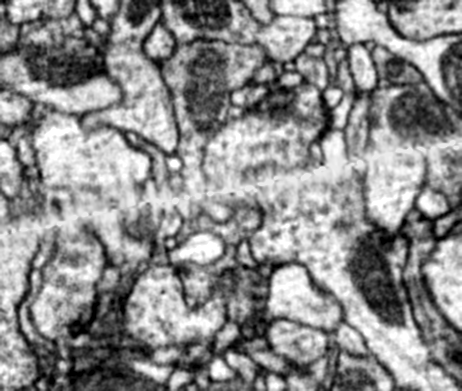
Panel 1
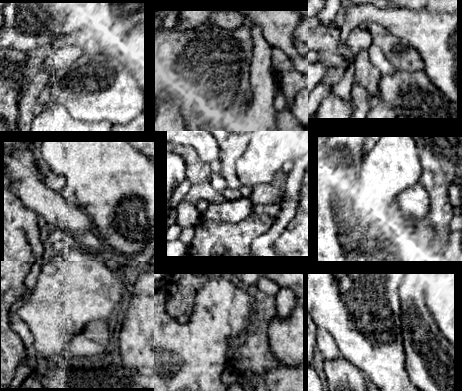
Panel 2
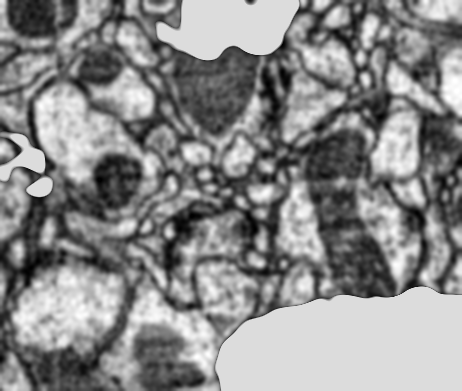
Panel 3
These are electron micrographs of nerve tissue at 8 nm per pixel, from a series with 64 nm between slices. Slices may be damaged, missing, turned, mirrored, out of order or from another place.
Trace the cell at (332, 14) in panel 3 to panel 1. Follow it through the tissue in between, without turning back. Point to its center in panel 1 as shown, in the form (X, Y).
(196, 9)

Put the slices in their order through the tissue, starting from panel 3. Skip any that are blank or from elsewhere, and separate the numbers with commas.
3, 2, 1

